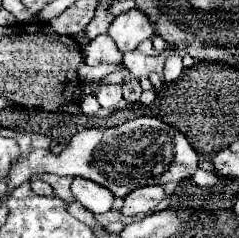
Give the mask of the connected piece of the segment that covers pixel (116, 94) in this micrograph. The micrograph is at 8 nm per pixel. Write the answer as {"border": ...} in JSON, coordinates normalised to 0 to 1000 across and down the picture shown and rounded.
{"border":[[[444,357],[402,391],[402,416],[427,450],[485,450],[510,416],[510,366],[502,357]]]}

